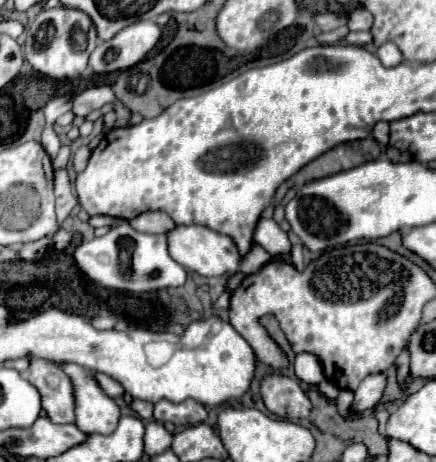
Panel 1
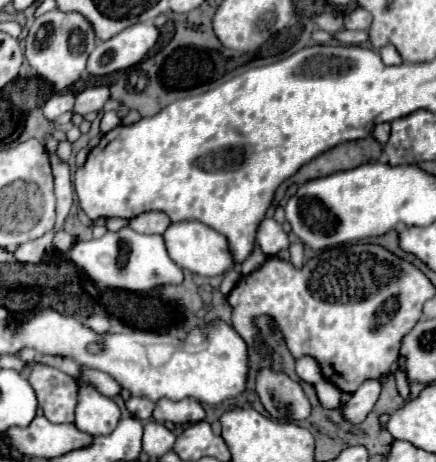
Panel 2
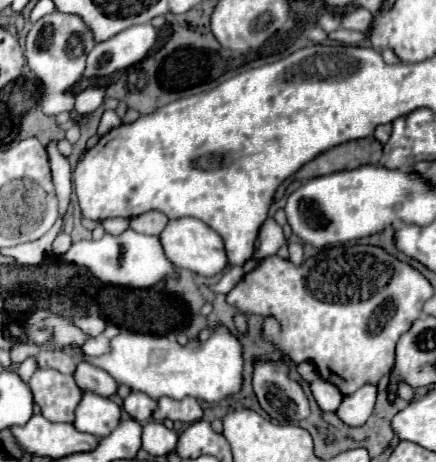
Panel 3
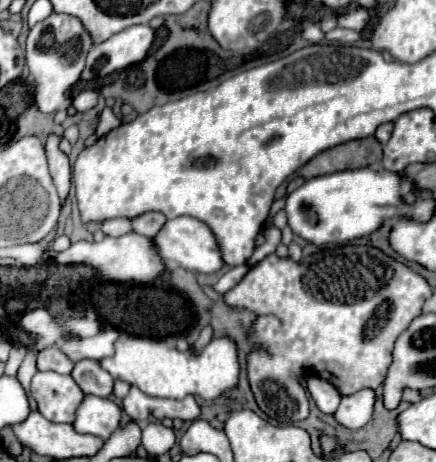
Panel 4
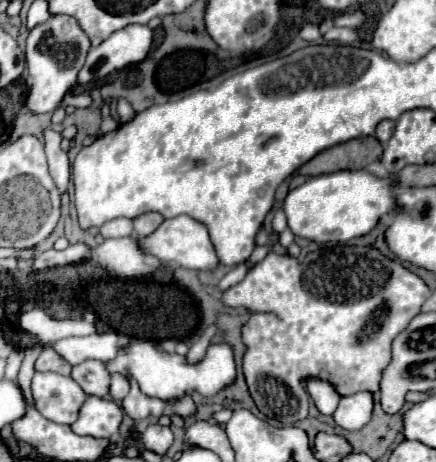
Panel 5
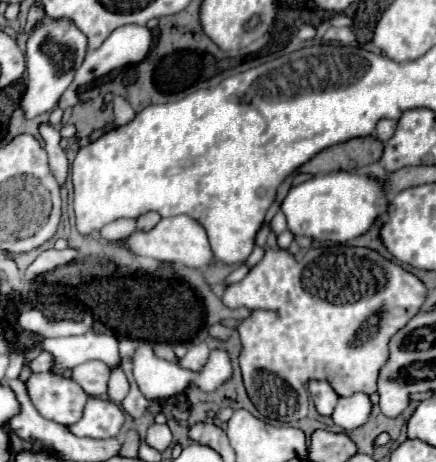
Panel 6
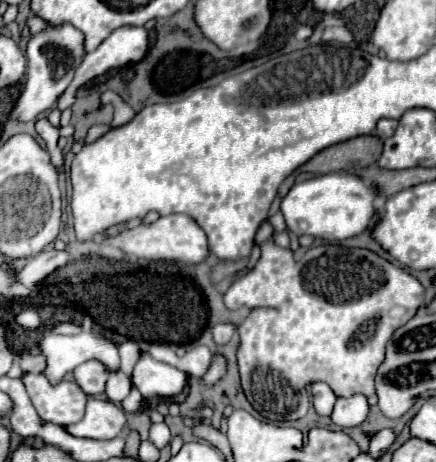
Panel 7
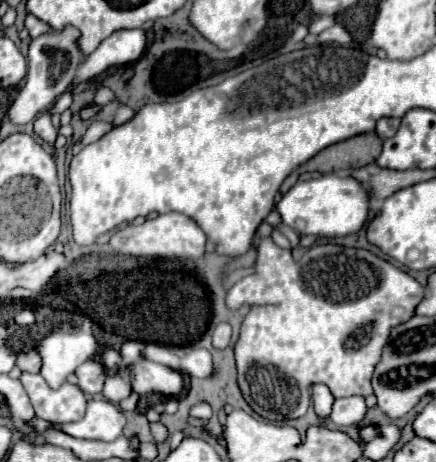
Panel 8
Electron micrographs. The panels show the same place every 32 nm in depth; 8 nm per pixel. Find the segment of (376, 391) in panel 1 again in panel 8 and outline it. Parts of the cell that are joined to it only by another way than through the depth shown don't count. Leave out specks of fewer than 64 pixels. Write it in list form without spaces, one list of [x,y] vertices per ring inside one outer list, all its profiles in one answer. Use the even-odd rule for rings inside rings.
[[[364,396],[336,398],[330,420],[338,426],[358,426],[364,420],[366,410],[368,410],[368,406],[364,402]]]

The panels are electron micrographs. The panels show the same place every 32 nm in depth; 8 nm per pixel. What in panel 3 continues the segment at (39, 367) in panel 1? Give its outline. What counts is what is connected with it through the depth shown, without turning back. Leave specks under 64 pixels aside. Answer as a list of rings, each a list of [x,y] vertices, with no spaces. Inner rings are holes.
[[[36,368],[28,384],[44,418],[50,422],[74,422],[74,408],[82,392],[74,376],[60,374],[52,368]]]

